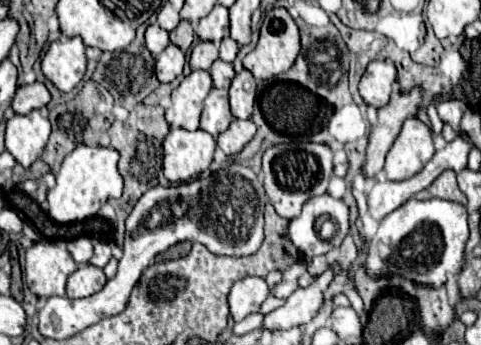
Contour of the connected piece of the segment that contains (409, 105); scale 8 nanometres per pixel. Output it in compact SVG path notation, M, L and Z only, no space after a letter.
M415 87L411 93L397 93L391 97L391 101L379 109L379 123L371 129L369 135L369 147L367 147L367 159L363 173L367 179L373 179L385 163L385 155L391 149L393 141L397 139L397 133L401 131L401 125L405 119L417 113L417 107L421 103L421 89Z

